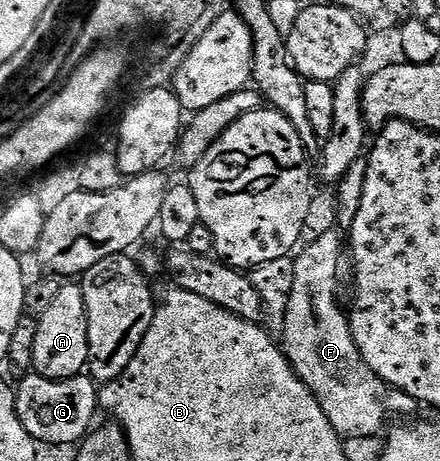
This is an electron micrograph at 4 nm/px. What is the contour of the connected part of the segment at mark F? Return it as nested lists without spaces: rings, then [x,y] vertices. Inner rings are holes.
[[[334,229],[323,231],[297,252],[292,293],[285,311],[280,341],[289,363],[318,399],[330,425],[343,440],[350,441],[376,436],[387,414],[415,416],[420,404],[413,396],[401,389],[393,389],[376,376],[354,343],[347,312],[342,311],[336,297],[340,263],[344,255],[339,235]]]

